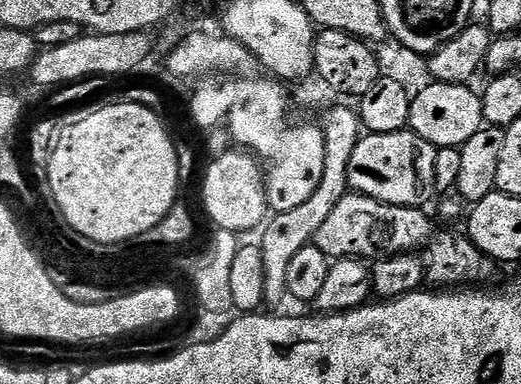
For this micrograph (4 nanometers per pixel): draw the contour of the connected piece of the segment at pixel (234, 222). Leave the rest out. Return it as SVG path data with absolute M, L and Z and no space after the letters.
M230 151L212 160L209 165L203 181L203 205L215 227L236 235L260 228L269 213L266 180L260 162L248 152Z

